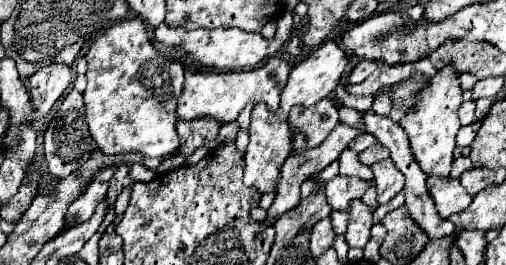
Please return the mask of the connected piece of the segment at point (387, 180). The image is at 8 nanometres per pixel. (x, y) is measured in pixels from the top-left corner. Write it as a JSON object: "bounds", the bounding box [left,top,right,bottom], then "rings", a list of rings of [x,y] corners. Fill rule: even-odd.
{"bounds":[371,159,405,203],"rings":[[[391,159],[379,161],[375,165],[371,165],[371,171],[375,173],[375,183],[377,183],[377,201],[379,203],[387,203],[391,201],[405,183],[403,173],[395,167],[395,163]]]}

